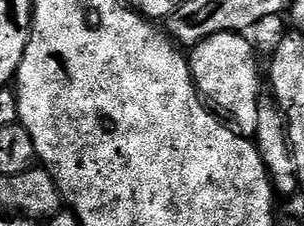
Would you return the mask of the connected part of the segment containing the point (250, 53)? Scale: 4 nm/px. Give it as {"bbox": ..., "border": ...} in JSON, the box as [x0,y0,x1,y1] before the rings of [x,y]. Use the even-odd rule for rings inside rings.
{"bbox":[188,32,263,136],"border":[[[241,32],[216,34],[192,47],[188,60],[193,83],[197,86],[197,92],[202,99],[212,103],[222,115],[230,114],[233,117],[232,125],[238,134],[253,136],[259,128],[263,70],[262,67],[261,70],[257,67],[257,54],[253,51],[252,44],[245,38],[248,37]]]}

